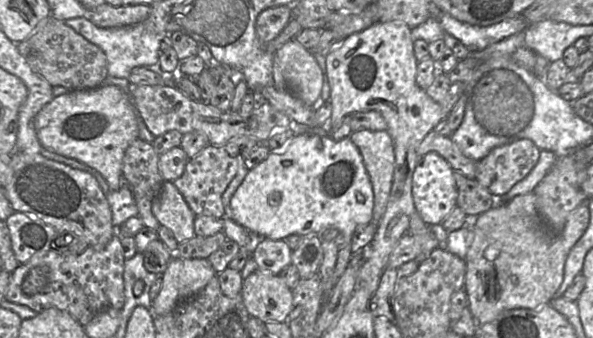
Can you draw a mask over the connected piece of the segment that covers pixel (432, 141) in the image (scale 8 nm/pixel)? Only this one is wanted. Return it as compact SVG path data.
M434 130L430 131L417 148L420 157L428 152L436 152L442 156L454 172L460 172L468 179L475 178L478 161L466 157L451 140L450 136L441 136Z

